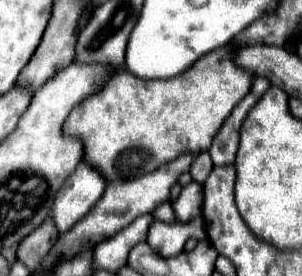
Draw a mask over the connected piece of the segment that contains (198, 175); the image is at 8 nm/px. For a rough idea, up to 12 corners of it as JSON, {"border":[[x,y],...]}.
{"border":[[199,153],[189,167],[193,181],[203,183],[211,173],[209,153]]}

